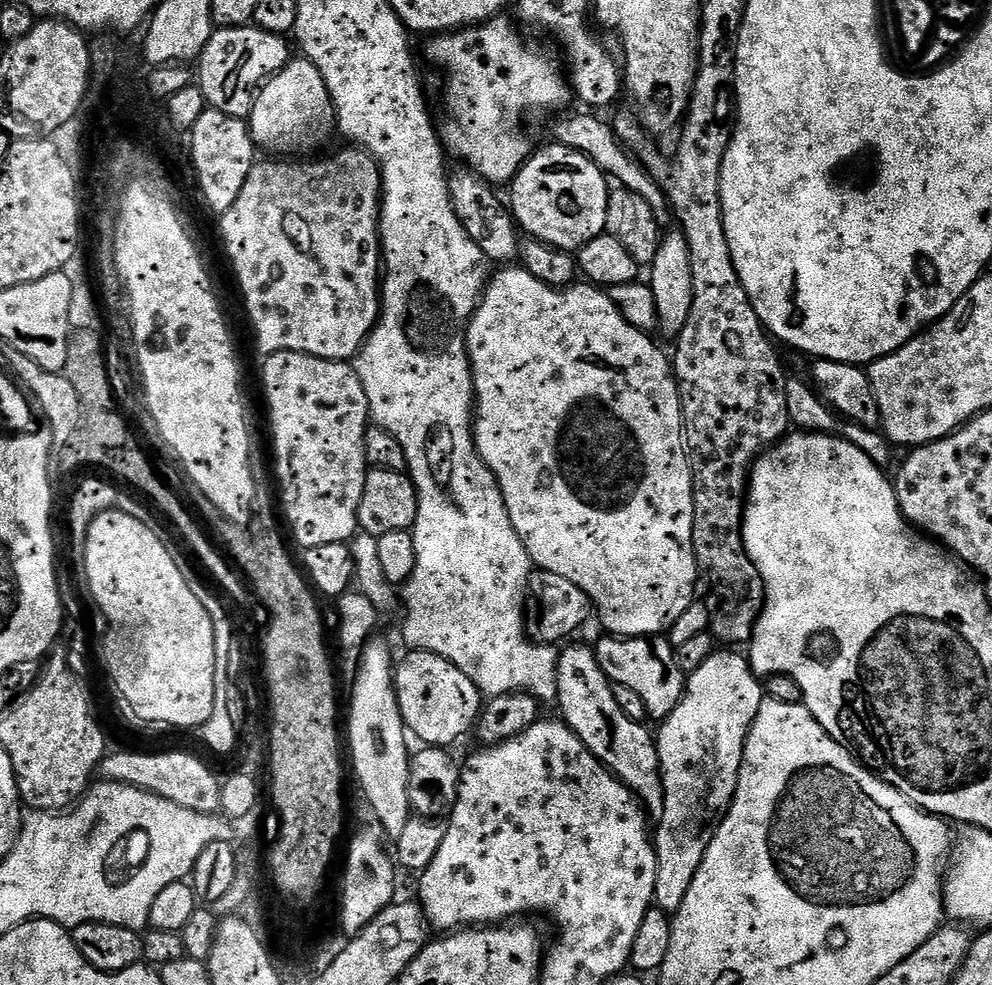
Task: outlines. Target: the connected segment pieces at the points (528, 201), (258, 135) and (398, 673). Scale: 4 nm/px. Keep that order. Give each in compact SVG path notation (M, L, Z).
M555 142L549 144L549 148L537 147L520 167L516 177L511 180L510 211L519 231L525 237L541 240L543 244L549 244L554 248L562 249L564 252L576 254L579 253L582 246L586 246L586 242L594 242L594 238L605 235L604 227L606 226L606 206L608 205L610 180L586 154L573 148L567 148L564 144Z
M306 58L289 60L284 69L256 93L252 102L252 142L257 149L277 152L280 158L311 157L316 154L311 152L318 151L337 128L336 107L332 105L326 82L322 82L322 74L318 74Z
M415 650L407 654L409 656L394 668L396 697L405 729L413 737L416 735L421 745L448 748L475 729L482 715L482 694L474 682L446 658Z

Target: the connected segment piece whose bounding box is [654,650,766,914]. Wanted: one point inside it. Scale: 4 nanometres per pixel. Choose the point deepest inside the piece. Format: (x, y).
(700, 745)

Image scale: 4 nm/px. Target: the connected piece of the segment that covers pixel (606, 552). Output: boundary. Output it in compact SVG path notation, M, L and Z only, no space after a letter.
M504 266L489 279L480 305L468 323L468 360L472 364L474 393L474 435L476 452L494 474L510 514L510 522L522 538L533 565L541 572L562 574L583 590L591 607L600 615L605 633L614 636L658 636L667 633L679 616L697 599L698 569L694 554L694 490L692 465L684 443L684 415L680 405L680 387L676 385L673 365L647 332L640 332L614 306L607 291L587 282L567 288L551 288L538 282L523 266Z

